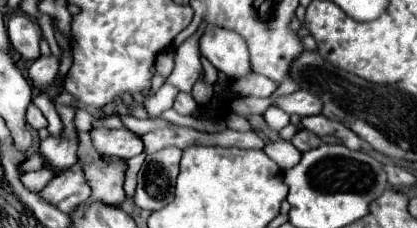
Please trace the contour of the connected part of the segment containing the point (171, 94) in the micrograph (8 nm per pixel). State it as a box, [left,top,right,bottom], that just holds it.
[143,83,179,119]

